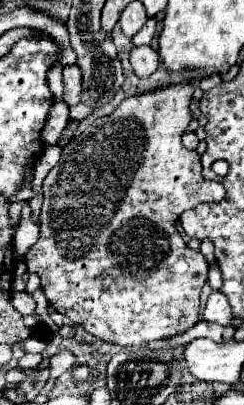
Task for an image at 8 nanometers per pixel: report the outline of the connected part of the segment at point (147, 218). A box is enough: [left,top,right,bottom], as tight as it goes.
[25,84,225,346]

